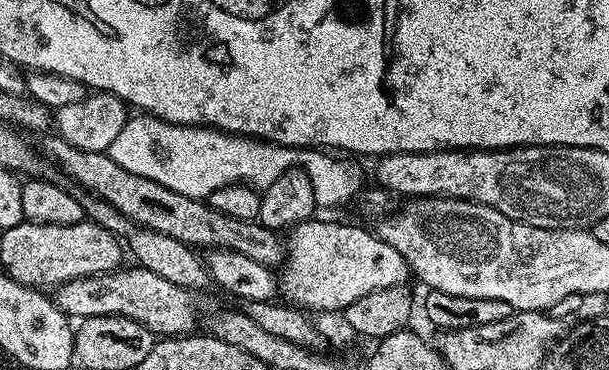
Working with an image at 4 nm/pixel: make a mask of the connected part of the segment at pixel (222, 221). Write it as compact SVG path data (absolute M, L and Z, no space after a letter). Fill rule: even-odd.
M59 136L52 137L46 140L43 150L56 163L60 173L65 178L78 182L77 186L82 191L97 194L138 225L174 237L192 248L209 246L208 248L239 252L270 268L280 267L284 263L287 246L282 235L267 228L259 220L239 220L235 216L227 216L227 212L219 212L208 201L171 192L171 188L163 188L163 184L147 180L147 176L135 176L135 172L119 168L119 164L111 160L108 152L83 152L67 144Z

